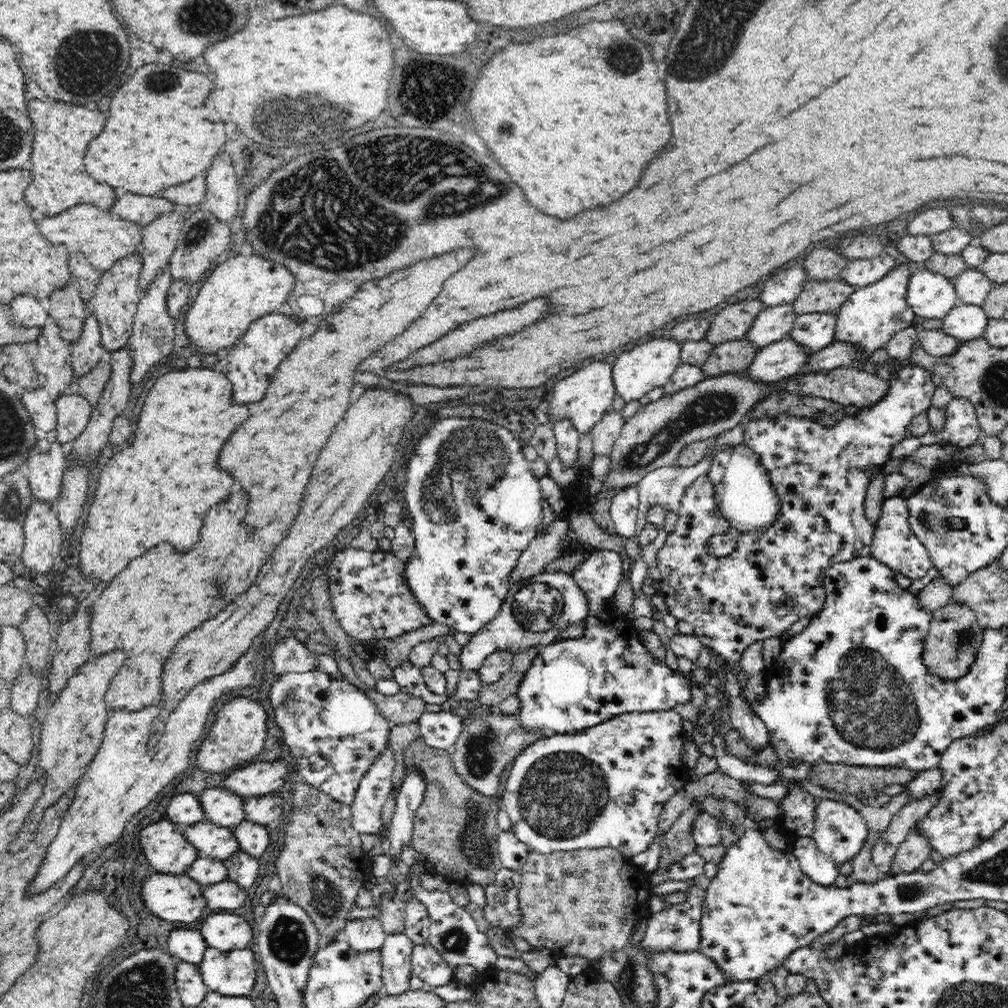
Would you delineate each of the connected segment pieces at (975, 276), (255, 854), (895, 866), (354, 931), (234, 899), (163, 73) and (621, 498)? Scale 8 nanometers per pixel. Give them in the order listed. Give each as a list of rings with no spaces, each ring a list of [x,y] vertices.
[[[966,267],[955,279],[955,289],[960,303],[982,305],[988,293],[994,288],[990,277],[979,268]]]
[[[246,820],[233,828],[232,832],[239,851],[255,860],[263,855],[269,844],[269,834],[265,827]]]
[[[911,830],[905,842],[900,844],[900,848],[898,848],[898,852],[896,852],[894,861],[889,867],[889,872],[886,876],[910,873],[920,869],[921,865],[929,857],[931,849],[926,839],[921,838]]]
[[[378,917],[356,918],[344,922],[344,936],[354,950],[381,948],[387,932]]]
[[[230,881],[201,886],[203,904],[208,910],[234,911],[245,902],[245,891]]]
[[[146,64],[140,66],[112,96],[108,118],[98,136],[94,136],[84,154],[84,170],[112,188],[122,188],[124,192],[134,192],[142,196],[152,196],[162,188],[186,182],[206,170],[216,150],[224,144],[224,124],[212,124],[198,116],[198,108],[204,106],[204,100],[210,92],[210,80],[198,72],[186,72],[176,66]]]
[[[628,485],[621,488],[618,494],[612,498],[612,506],[609,513],[615,524],[617,535],[625,538],[633,538],[635,536],[636,516],[638,516],[639,505],[640,495],[636,485]]]

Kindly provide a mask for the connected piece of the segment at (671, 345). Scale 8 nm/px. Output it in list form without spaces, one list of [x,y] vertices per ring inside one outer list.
[[[657,333],[652,338],[648,337],[648,341],[636,345],[631,350],[624,351],[615,360],[614,365],[614,383],[620,397],[626,402],[639,400],[652,388],[665,387],[670,383],[671,377],[682,363],[681,354],[681,342],[669,336],[668,333],[664,335]]]

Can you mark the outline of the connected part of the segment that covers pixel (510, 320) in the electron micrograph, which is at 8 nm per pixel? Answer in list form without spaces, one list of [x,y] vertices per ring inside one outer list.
[[[534,300],[534,302],[528,302],[520,308],[514,308],[514,310],[506,310],[506,312],[498,312],[498,314],[492,314],[492,316],[486,316],[486,318],[480,318],[480,320],[474,320],[474,322],[468,322],[468,324],[462,324],[458,330],[454,330],[452,334],[448,334],[446,338],[442,338],[440,342],[434,342],[432,346],[428,348],[422,348],[418,354],[414,354],[412,358],[408,358],[406,362],[402,362],[402,366],[398,366],[400,370],[404,368],[410,368],[410,366],[416,366],[416,364],[428,364],[428,362],[440,362],[444,358],[456,358],[458,354],[466,354],[470,352],[474,346],[480,346],[482,342],[488,342],[490,338],[496,338],[496,336],[502,336],[502,334],[508,334],[508,332],[514,332],[514,330],[520,330],[522,326],[538,320],[542,314],[544,314],[544,302],[542,300]]]

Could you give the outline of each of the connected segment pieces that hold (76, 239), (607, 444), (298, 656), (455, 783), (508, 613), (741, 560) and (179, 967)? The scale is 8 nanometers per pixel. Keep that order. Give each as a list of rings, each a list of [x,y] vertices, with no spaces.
[[[77,204],[68,210],[62,210],[52,218],[38,220],[38,230],[46,240],[66,245],[69,253],[82,252],[88,262],[101,271],[110,268],[112,262],[124,258],[126,254],[139,250],[142,241],[142,233],[138,225],[114,219],[106,210],[89,204]]]
[[[610,408],[602,414],[602,419],[591,429],[594,454],[611,454],[614,443],[619,439],[626,419],[622,411]]]
[[[282,638],[272,646],[270,664],[274,674],[317,670],[315,655],[295,638]]]
[[[420,736],[411,742],[405,752],[405,764],[415,762],[423,770],[427,789],[424,802],[416,810],[412,819],[410,845],[420,854],[419,862],[427,874],[440,874],[447,882],[462,882],[464,885],[476,885],[485,888],[496,880],[496,874],[503,868],[497,850],[497,837],[500,831],[497,825],[497,812],[501,799],[482,796],[470,789],[452,767],[451,751],[438,749],[422,742]]]
[[[538,572],[528,579],[512,585],[498,609],[498,614],[472,634],[470,642],[458,652],[460,670],[478,672],[487,656],[497,652],[508,652],[514,656],[530,649],[540,650],[558,639],[560,631],[582,620],[586,616],[586,599],[566,572]]]
[[[910,364],[900,366],[886,381],[887,392],[874,405],[859,408],[854,415],[844,416],[833,426],[816,423],[807,417],[790,414],[763,414],[745,420],[742,445],[750,449],[774,488],[778,498],[778,516],[770,526],[739,532],[738,544],[732,554],[714,558],[706,553],[706,540],[712,534],[731,529],[720,507],[717,507],[716,487],[708,473],[698,476],[684,490],[677,508],[678,518],[672,532],[656,550],[654,567],[662,575],[660,594],[665,598],[670,614],[693,628],[703,646],[721,655],[727,662],[739,662],[741,654],[764,640],[778,638],[794,622],[824,607],[827,594],[821,586],[820,574],[830,565],[870,555],[873,522],[864,514],[864,498],[868,480],[887,460],[891,447],[906,438],[905,431],[912,418],[931,405],[936,383],[930,369]]]
[[[184,961],[174,964],[176,994],[183,1007],[198,1007],[209,990],[203,984],[198,965]]]

